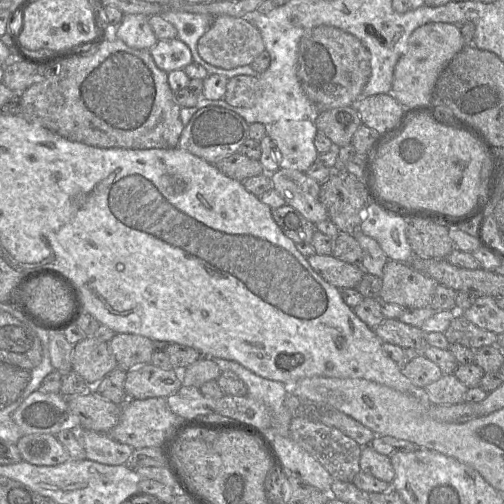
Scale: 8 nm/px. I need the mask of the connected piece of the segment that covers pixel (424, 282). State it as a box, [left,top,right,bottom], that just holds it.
[380,260,437,308]

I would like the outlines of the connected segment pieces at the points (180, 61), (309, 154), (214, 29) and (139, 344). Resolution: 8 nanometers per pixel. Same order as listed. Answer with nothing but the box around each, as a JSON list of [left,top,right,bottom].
[[150,37,194,73],[265,119,318,172],[197,16,265,70],[108,333,153,371]]

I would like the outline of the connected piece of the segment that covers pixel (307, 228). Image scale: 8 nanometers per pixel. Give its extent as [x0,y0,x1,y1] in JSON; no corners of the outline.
[272,204,316,243]

